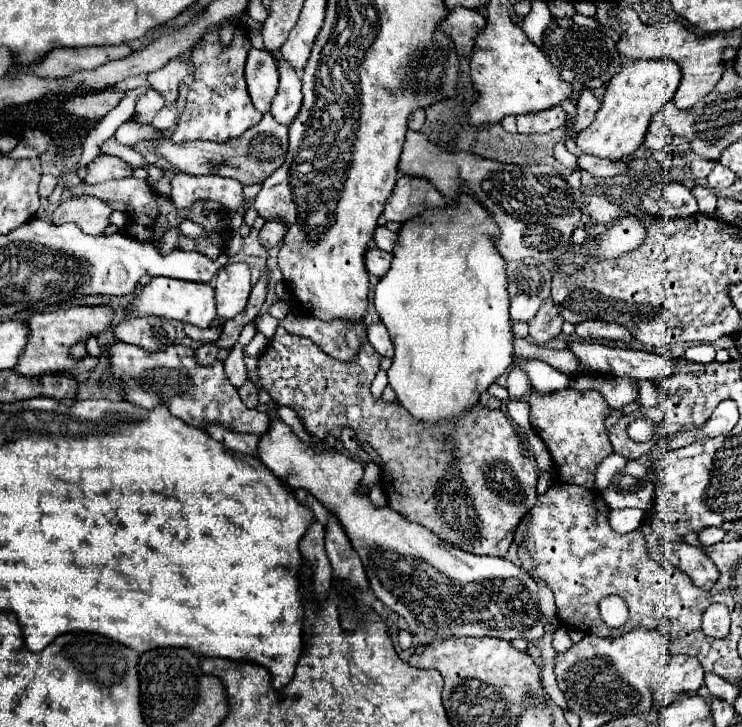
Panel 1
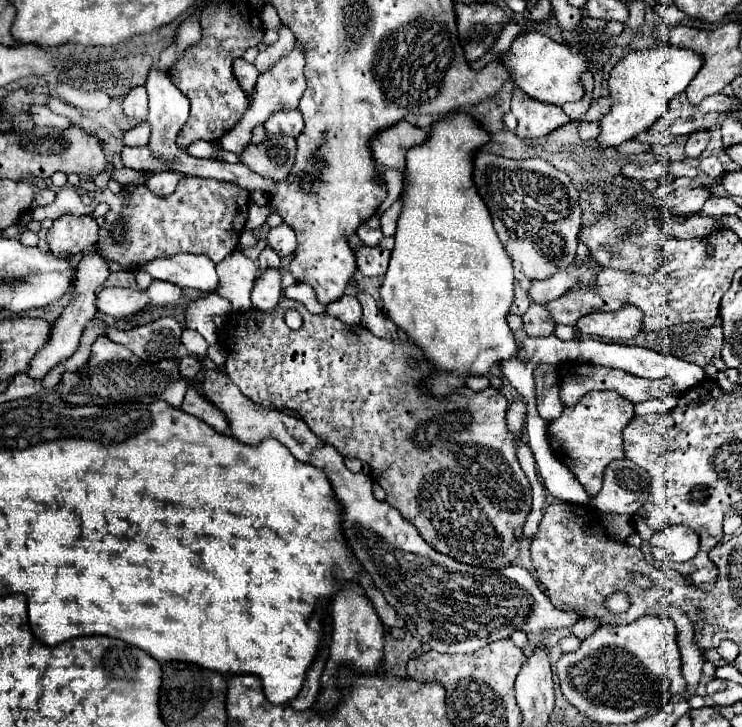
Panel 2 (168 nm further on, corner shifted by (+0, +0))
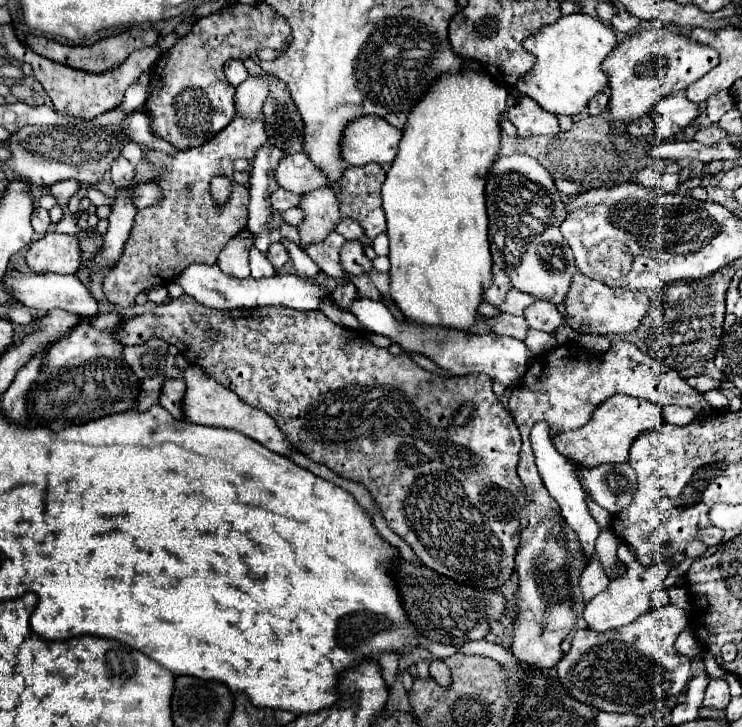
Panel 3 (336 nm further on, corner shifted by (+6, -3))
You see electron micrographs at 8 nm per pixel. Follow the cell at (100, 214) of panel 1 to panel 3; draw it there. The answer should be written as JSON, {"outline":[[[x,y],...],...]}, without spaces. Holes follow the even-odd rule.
{"outline":[[[46,232],[40,240],[30,244],[26,264],[36,274],[76,274],[80,266],[78,236]]]}

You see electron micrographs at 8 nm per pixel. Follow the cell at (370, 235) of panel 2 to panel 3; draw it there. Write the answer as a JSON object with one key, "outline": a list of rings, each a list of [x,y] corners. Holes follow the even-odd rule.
{"outline":[[[342,218],[336,226],[336,232],[342,234],[346,240],[358,240],[362,236],[362,226],[352,218]]]}

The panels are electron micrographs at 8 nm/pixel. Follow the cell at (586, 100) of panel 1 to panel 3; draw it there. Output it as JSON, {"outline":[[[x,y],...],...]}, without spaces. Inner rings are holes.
{"outline":[[[600,92],[600,94],[596,94],[596,96],[588,102],[588,112],[590,112],[592,116],[596,116],[596,114],[604,112],[606,106],[608,106],[608,96],[606,96],[604,92]]]}

